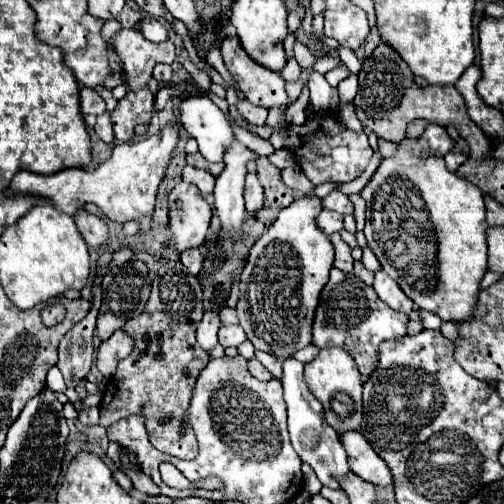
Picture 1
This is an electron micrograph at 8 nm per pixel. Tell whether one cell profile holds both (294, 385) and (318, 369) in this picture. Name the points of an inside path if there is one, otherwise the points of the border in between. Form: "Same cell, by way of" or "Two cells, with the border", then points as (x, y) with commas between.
Two cells, with the border (305, 365), (306, 385), (310, 388), (312, 395), (322, 403), (326, 421), (330, 424), (330, 427), (336, 430), (339, 436)

